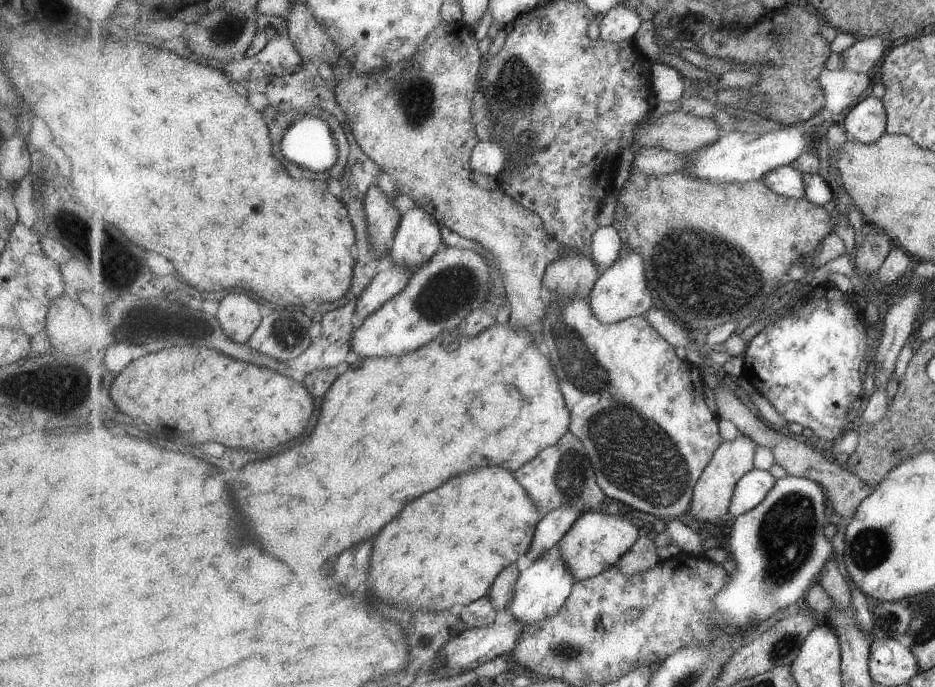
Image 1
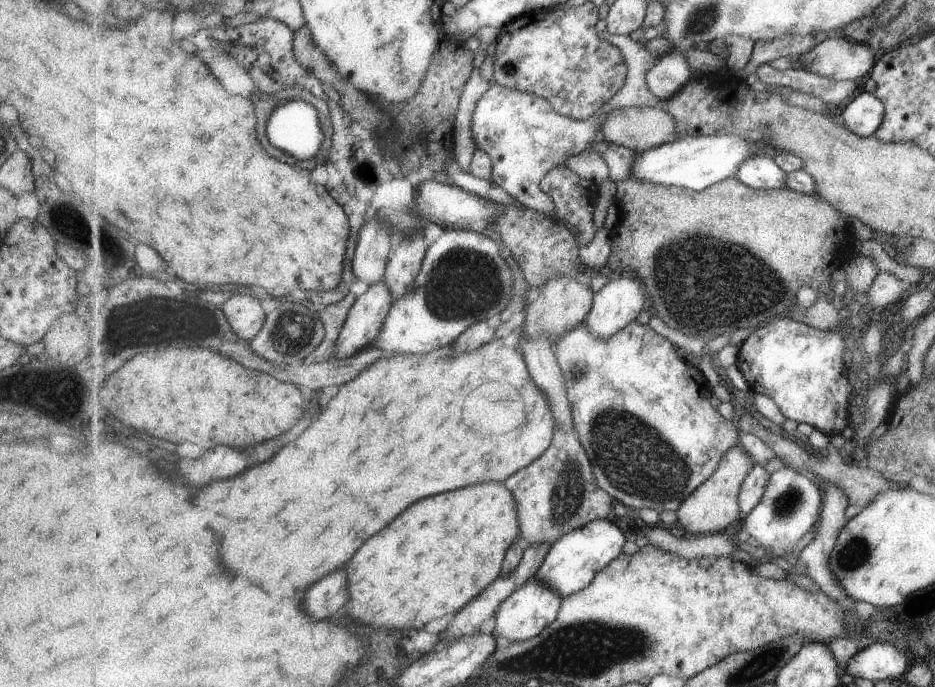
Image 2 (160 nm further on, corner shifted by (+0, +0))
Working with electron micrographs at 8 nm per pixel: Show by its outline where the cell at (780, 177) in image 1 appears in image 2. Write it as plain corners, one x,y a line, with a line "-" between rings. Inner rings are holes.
759,153
742,164
734,174
743,184
756,189
786,188
788,173
769,154

